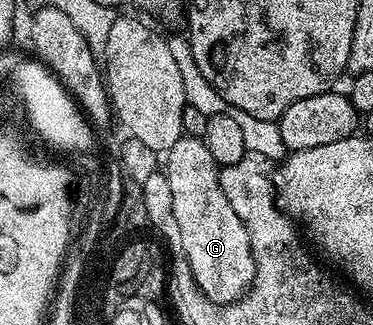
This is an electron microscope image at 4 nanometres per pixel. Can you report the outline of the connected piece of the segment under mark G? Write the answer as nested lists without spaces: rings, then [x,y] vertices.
[[[183,135],[167,151],[166,158],[164,173],[170,184],[171,206],[181,233],[183,256],[200,291],[213,303],[228,305],[247,293],[256,275],[249,233],[220,184],[219,166],[203,139]]]

